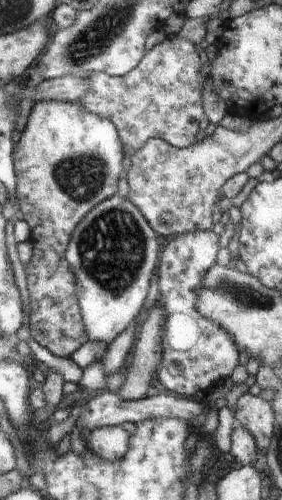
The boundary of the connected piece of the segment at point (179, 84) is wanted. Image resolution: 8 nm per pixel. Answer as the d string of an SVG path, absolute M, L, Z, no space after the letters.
M178 34L167 36L162 43L146 51L142 61L125 76L111 76L104 72L87 73L90 79L90 91L79 101L94 115L113 120L125 144L126 155L132 157L150 138L160 138L177 148L185 148L196 141L202 111L202 79L200 77L200 59L196 47L187 39L180 39Z

